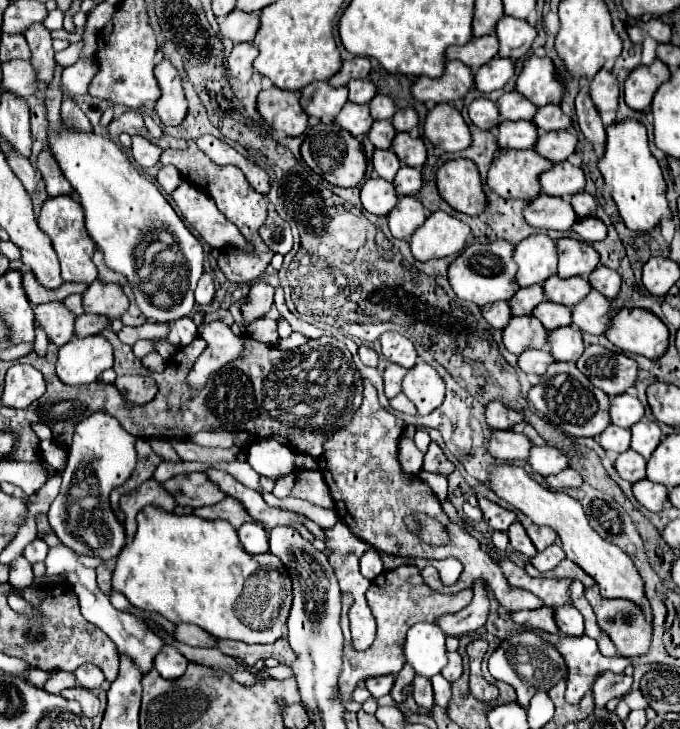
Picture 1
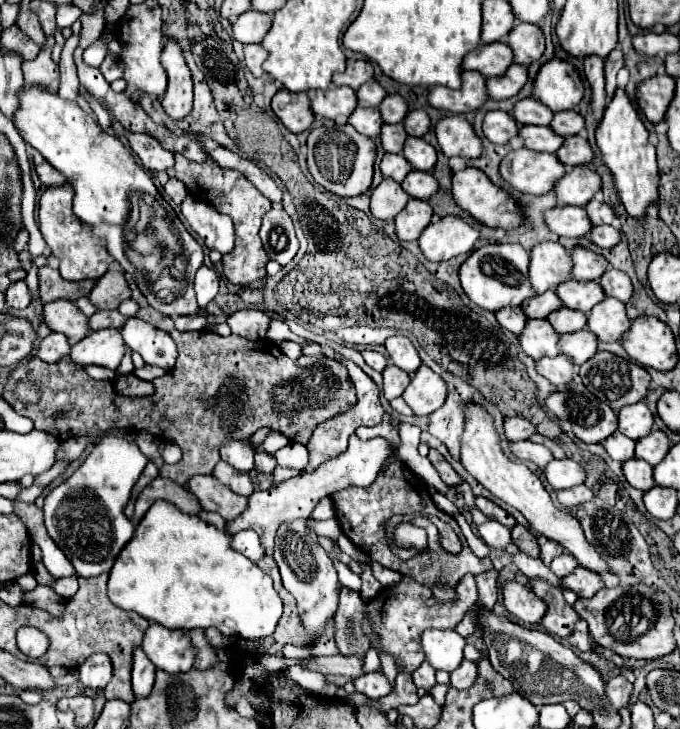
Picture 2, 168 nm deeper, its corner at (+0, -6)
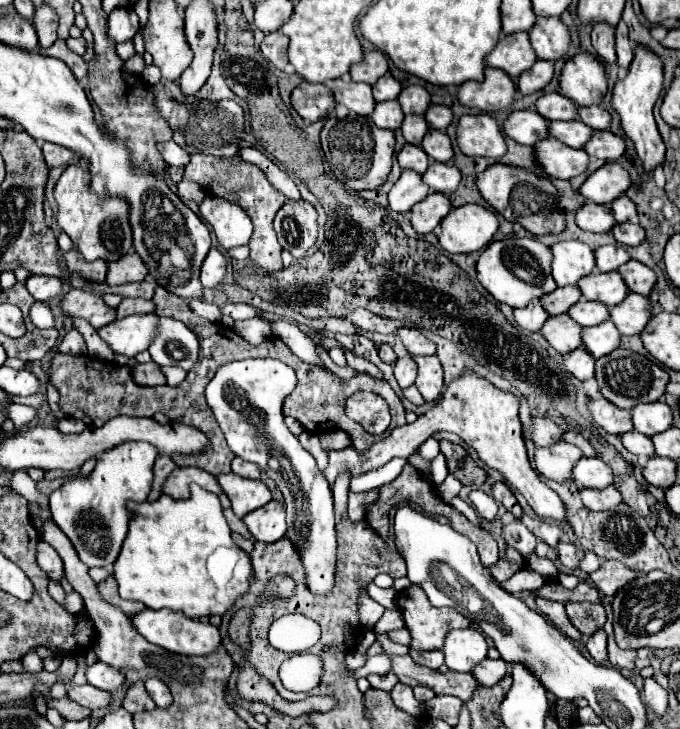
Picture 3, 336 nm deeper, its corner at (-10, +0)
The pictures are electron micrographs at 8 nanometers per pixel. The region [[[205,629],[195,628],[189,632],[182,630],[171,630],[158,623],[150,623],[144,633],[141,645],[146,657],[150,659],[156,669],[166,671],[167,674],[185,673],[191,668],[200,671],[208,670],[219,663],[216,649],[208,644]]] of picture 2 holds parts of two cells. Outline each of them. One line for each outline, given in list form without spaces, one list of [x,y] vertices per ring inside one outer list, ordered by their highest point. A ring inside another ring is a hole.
[[[150,623],[141,645],[156,669],[166,671],[167,674],[181,674],[193,668],[195,650],[190,641],[188,632]]]
[[[195,628],[188,632],[195,650],[195,660],[192,666],[200,671],[208,670],[219,663],[216,649],[208,644],[204,630]]]

